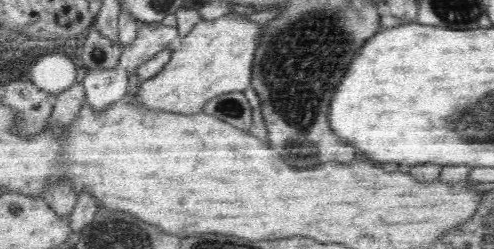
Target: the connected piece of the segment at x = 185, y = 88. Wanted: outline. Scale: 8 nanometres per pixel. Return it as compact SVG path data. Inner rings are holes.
M226 16L218 17L211 21L200 21L192 27L192 30L185 36L185 38L177 39L175 43L175 48L171 52L171 59L166 63L164 69L161 73L158 73L156 77L150 78L148 81L142 81L140 86L140 102L144 103L144 106L148 108L154 108L154 111L168 111L174 112L175 114L198 114L204 110L204 105L215 96L219 94L226 94L228 92L243 92L251 87L251 82L253 81L253 60L254 51L260 45L258 40L262 38L262 32L264 30L264 24L254 24L250 20L244 20L240 16Z

